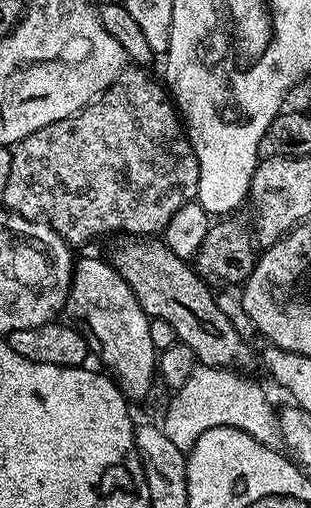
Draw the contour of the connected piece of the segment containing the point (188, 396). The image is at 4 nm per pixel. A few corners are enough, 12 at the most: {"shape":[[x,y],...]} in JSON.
{"shape":[[200,365],[162,428],[180,449],[223,425],[281,444],[267,391],[243,372]]}

